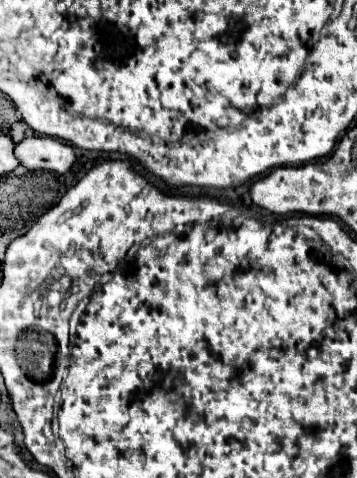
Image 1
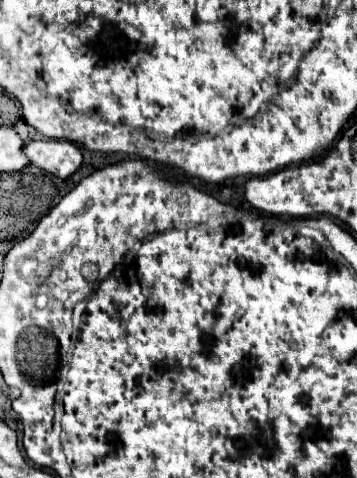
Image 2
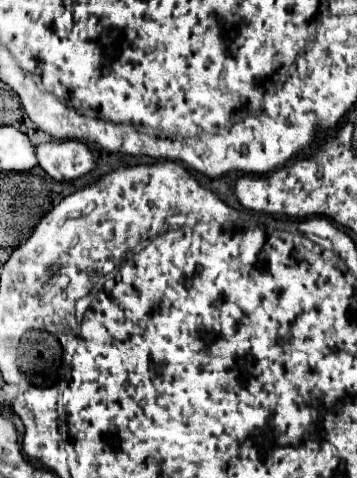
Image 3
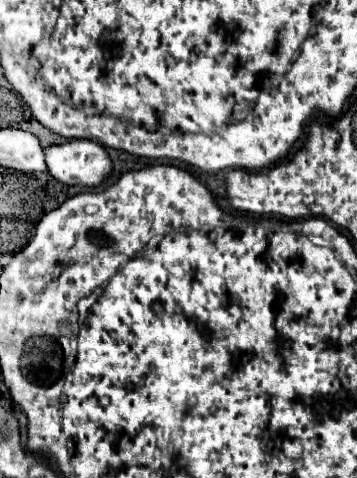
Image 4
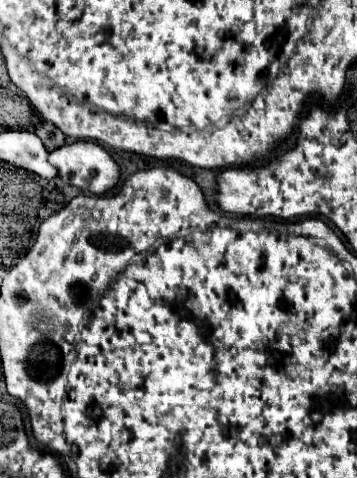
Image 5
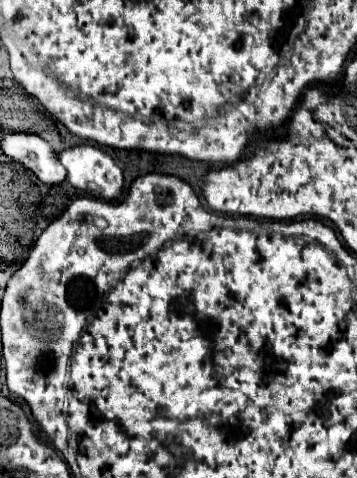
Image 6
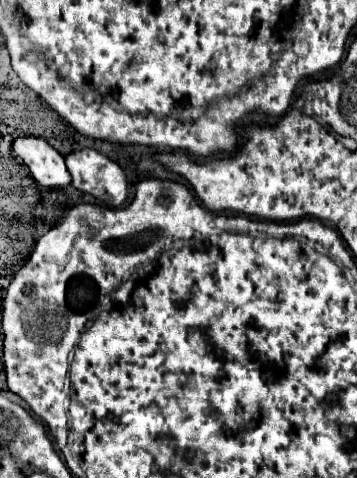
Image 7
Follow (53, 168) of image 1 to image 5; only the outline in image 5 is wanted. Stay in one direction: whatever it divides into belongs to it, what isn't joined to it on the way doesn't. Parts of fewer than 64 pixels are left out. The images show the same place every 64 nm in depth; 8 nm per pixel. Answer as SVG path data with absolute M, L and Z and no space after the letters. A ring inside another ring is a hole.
M80 140L80 142L74 142L74 144L64 144L64 146L56 148L56 150L52 150L48 154L48 160L58 170L58 178L64 184L78 186L78 188L88 190L92 194L104 194L106 190L116 186L116 182L120 178L118 164L112 160L112 156L100 144L90 142L90 140Z

